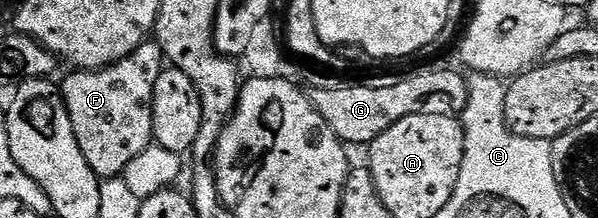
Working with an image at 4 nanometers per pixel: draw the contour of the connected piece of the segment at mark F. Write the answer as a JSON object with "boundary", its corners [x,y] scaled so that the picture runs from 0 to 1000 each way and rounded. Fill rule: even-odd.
{"boundary":[[[247,183],[214,266],[174,321],[127,317],[102,376],[122,610],[137,711],[167,826],[201,812],[219,739],[256,661],[256,404],[274,312],[273,225],[264,193]]]}

